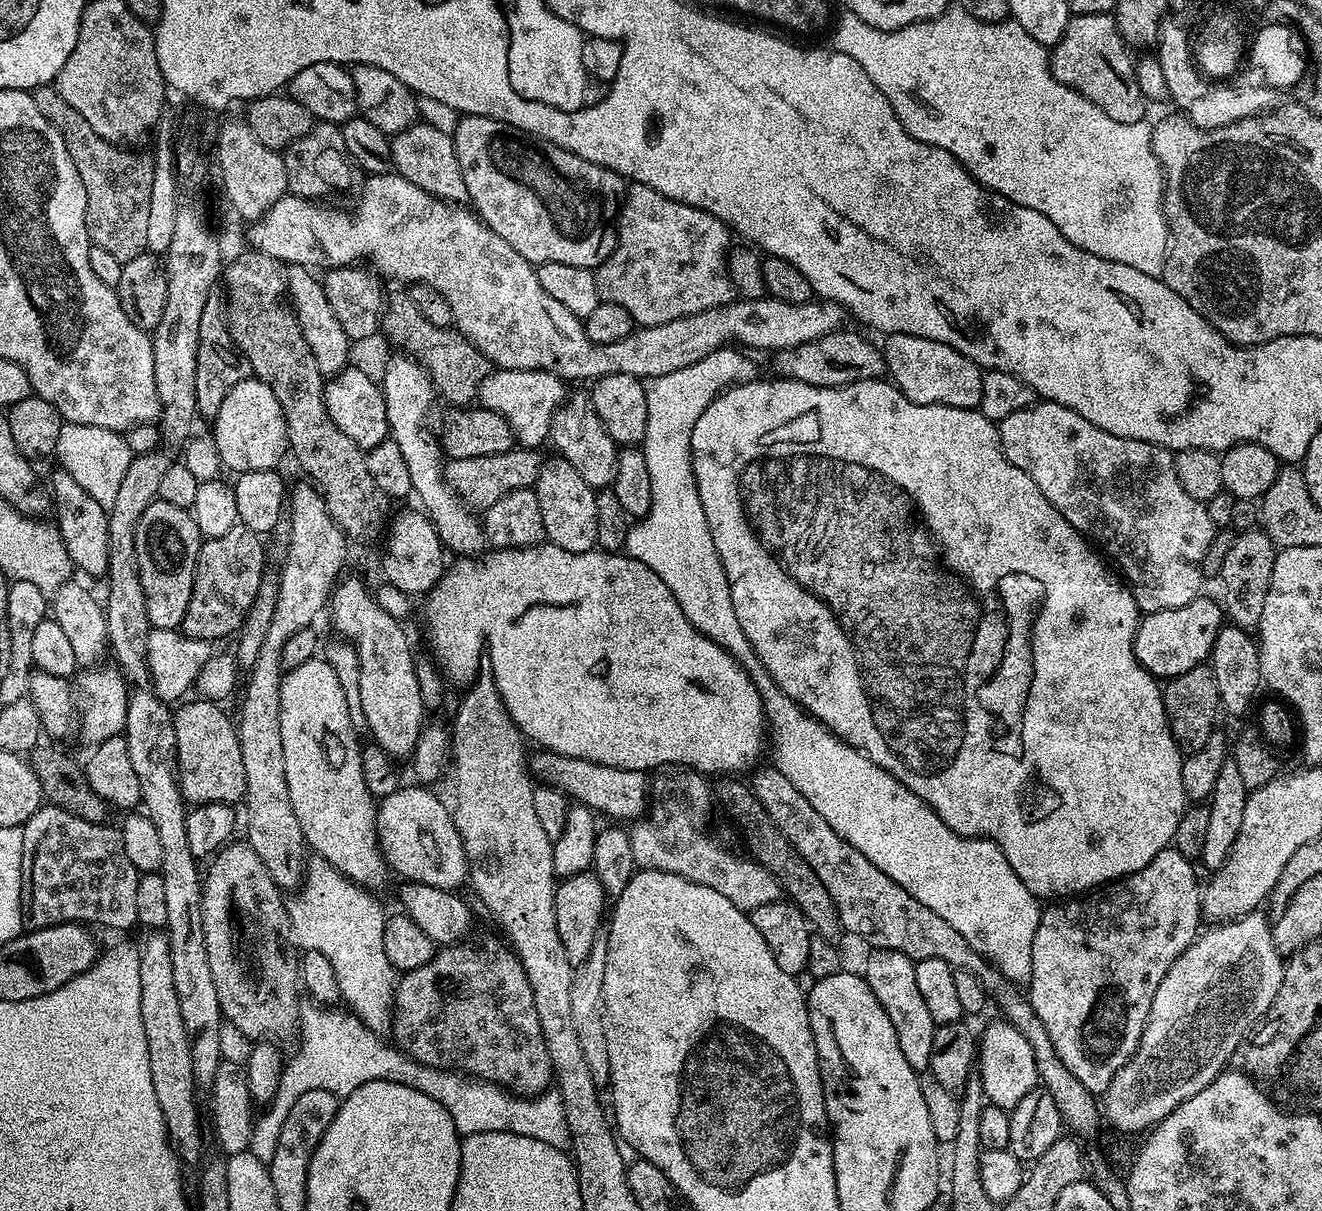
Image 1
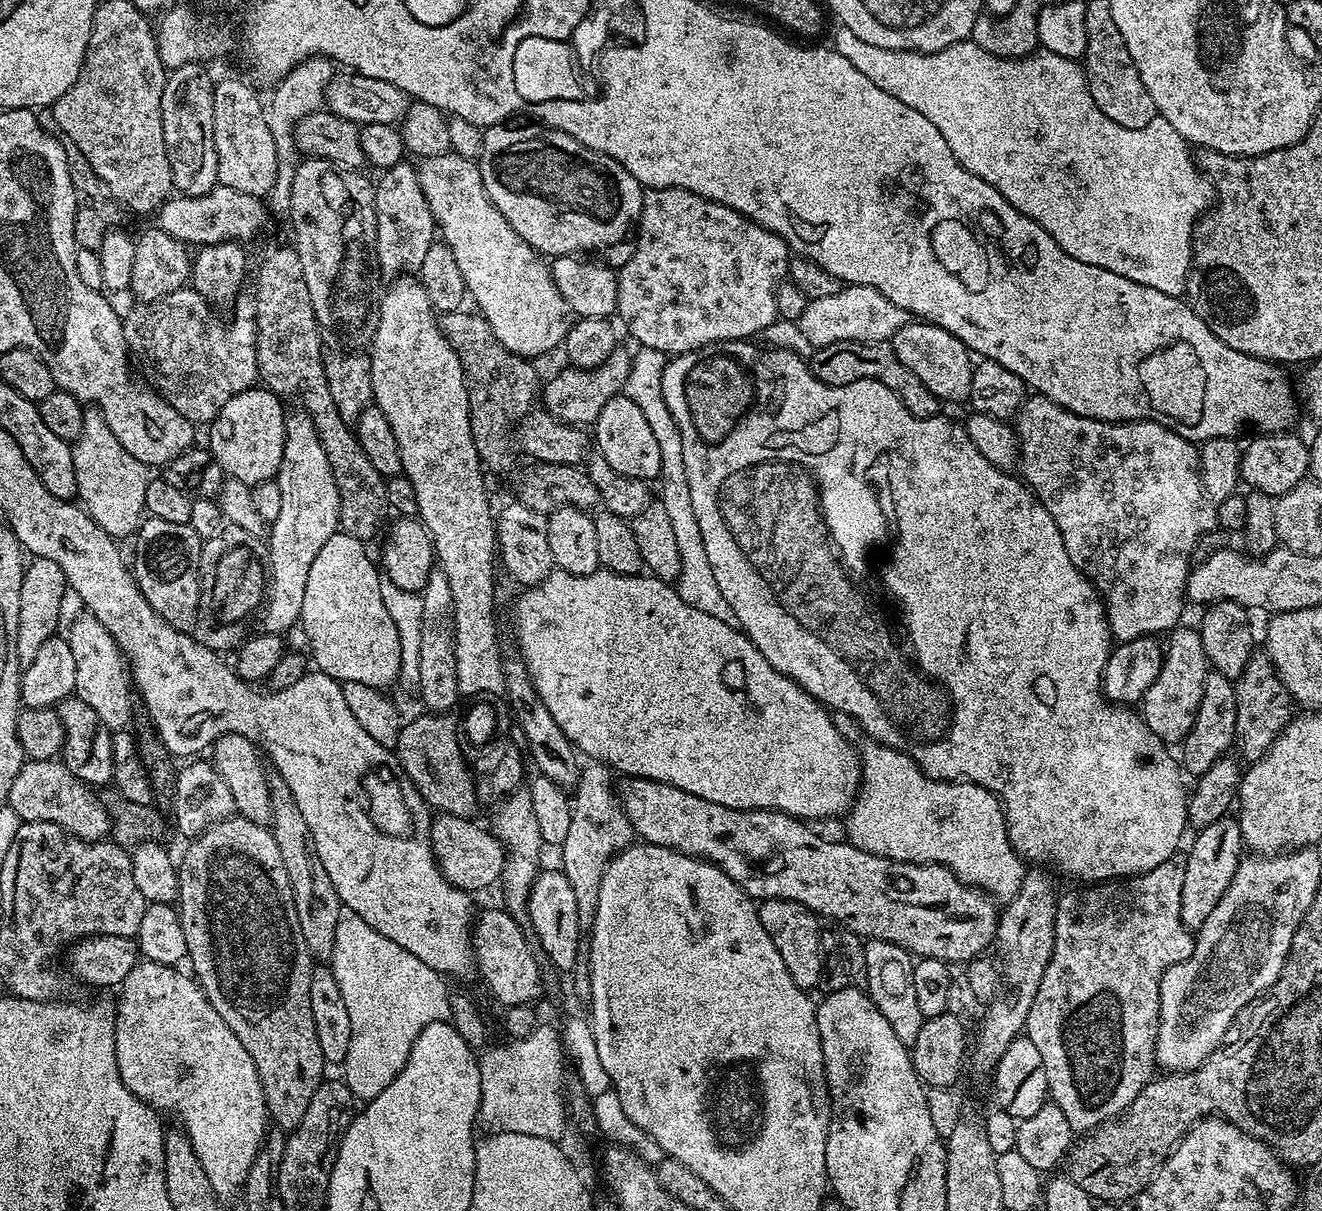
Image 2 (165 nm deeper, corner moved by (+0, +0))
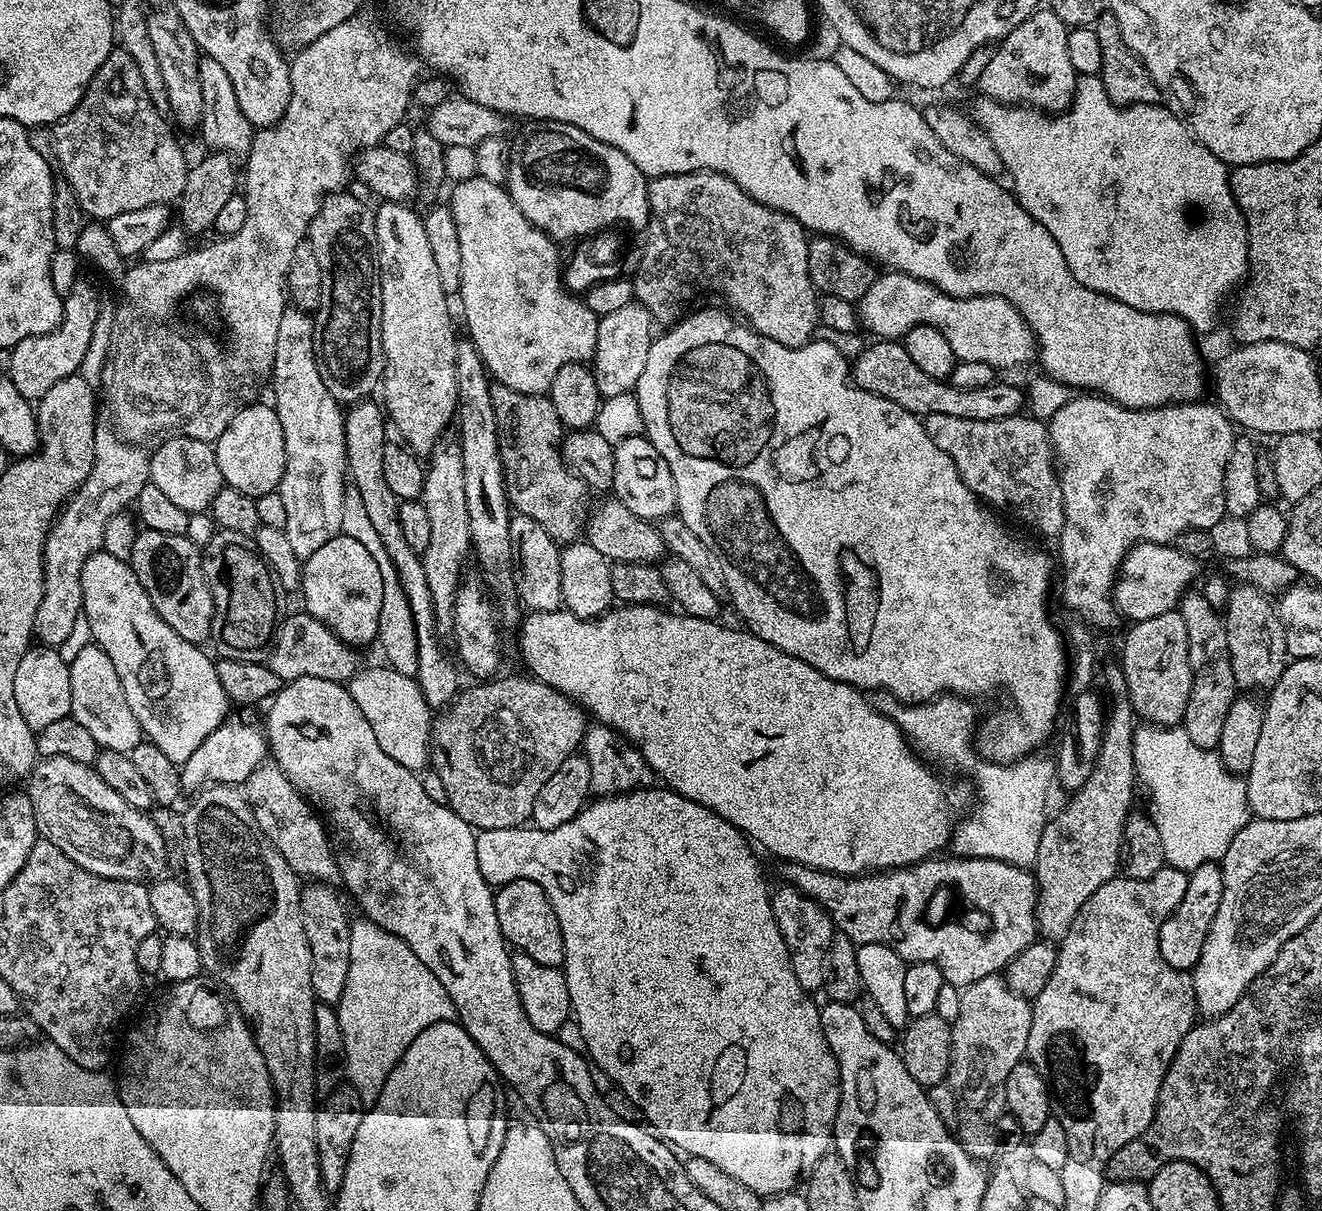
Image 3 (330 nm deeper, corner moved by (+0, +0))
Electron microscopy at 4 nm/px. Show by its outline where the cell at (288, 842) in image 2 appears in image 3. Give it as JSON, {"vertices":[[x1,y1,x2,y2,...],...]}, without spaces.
{"vertices":[[308,882,300,890,300,913,302,914,302,930,306,930,306,942,310,946,310,982,312,995,322,1004,339,1005,342,994,346,990,346,974,350,970,350,915,344,909,338,893,324,882]]}

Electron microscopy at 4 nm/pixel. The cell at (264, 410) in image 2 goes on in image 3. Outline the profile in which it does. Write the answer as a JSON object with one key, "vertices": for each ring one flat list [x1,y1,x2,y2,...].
{"vertices":[[256,403,241,407,230,426,214,442,218,470,222,470,225,485,253,498,277,491,286,466,286,442,275,407]]}

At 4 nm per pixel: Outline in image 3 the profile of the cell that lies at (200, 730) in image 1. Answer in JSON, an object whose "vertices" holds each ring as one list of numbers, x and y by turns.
{"vertices":[[275,762,258,765,242,785,242,791,248,799,258,826,262,826,266,838,275,846,278,854,286,858,297,877,307,878,312,882,332,882,332,879,337,879,338,860,335,855,332,857,333,841,325,821,318,815,317,809,292,785,290,778,282,774]]}

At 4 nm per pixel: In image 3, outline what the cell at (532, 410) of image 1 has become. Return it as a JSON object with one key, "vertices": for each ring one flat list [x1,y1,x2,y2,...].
{"vertices":[[635,302,622,306,619,316,609,316,600,320,594,371,601,397,626,394,635,389,638,378,642,378,642,369,646,367,646,354,650,354,650,346,654,339,652,328,654,329,652,315]]}

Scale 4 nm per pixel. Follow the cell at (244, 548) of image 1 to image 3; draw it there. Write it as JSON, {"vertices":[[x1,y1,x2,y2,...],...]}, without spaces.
{"vertices":[[220,528,202,550,204,577,212,595,210,640,216,643,215,655,220,658,263,661,278,627,278,585,253,544,251,536]]}

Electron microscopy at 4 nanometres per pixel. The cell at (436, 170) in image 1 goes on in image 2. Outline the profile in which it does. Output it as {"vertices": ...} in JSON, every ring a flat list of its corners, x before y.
{"vertices":[[450,151,441,156,426,156,419,161,420,185,422,194,426,194,426,202,430,202,430,214,434,214,436,226,443,243,450,246,454,254,454,262,458,262,458,270,462,270,462,278,468,287,468,296,478,309,484,321,494,332,494,338,506,346,515,356,537,358,552,352,563,345,568,327,574,323,562,294,554,286,552,269,545,257,535,252,525,240,518,238,514,226,502,218,502,210,490,202,486,194,486,186,482,182,480,165,475,160,467,160,457,152]]}

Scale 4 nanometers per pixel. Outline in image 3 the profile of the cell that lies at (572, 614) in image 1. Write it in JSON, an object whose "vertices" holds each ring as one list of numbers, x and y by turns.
{"vertices":[[625,604,594,620,583,620,567,610,525,615,519,625,520,652,524,655,525,666,529,668,525,669,535,679,554,686,554,690,576,701,589,717,620,733,644,755,653,772,672,791,711,808,739,832,744,833,753,845,761,844,770,855,778,856,782,862,805,864,839,876,863,876,894,868,909,868,919,860,935,857,939,848,949,847,958,815,952,809,947,786,913,752,903,730,890,718,874,710,869,697,861,689,846,682,838,682,834,678,826,678,826,674,814,670,814,666,780,652,770,642,758,638,750,631,739,627,727,628,716,620,703,620,686,616,679,610,667,612,668,610,667,607,654,604]]}

